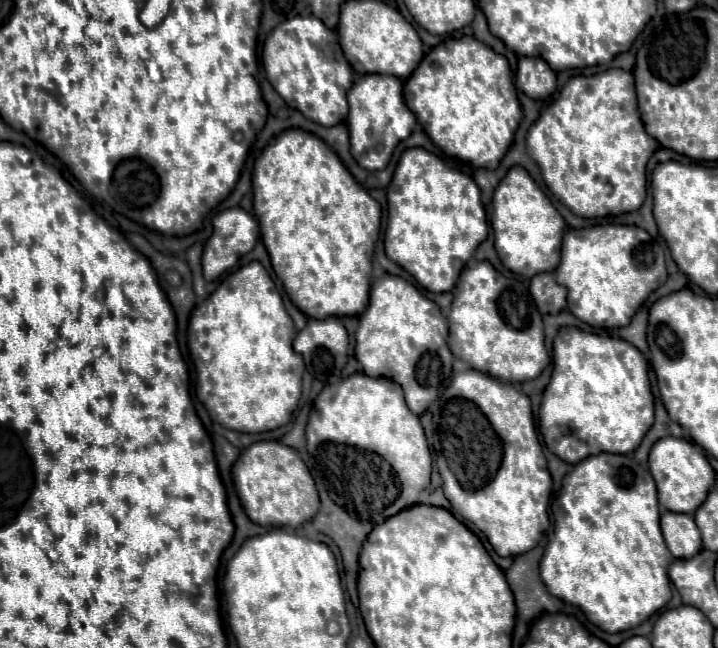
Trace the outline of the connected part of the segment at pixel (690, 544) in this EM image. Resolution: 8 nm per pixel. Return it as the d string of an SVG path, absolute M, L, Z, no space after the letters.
M664 511L660 517L660 525L664 541L676 559L694 557L694 553L702 551L702 539L698 527L694 525L694 517L684 513Z

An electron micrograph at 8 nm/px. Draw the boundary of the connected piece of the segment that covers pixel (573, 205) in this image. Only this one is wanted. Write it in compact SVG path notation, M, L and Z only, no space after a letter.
M608 69L592 77L572 77L558 99L528 131L528 153L538 163L548 189L578 217L594 219L636 211L646 197L646 163L658 143L644 131L636 107L634 77L624 69Z

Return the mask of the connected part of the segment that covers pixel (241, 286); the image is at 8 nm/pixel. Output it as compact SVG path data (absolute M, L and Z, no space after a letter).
M252 261L232 273L194 309L188 345L198 375L196 395L212 421L242 433L288 425L302 395L304 361L292 349L296 327L268 271Z

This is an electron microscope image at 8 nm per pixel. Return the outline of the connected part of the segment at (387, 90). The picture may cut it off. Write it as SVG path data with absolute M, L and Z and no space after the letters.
M362 75L354 81L348 93L348 103L350 103L348 129L352 141L352 155L364 169L370 171L384 169L396 145L412 133L412 127L416 123L414 113L404 103L402 81L386 75Z

